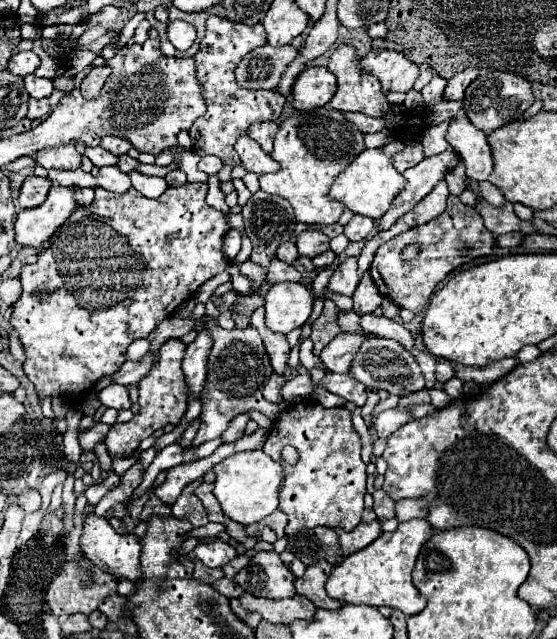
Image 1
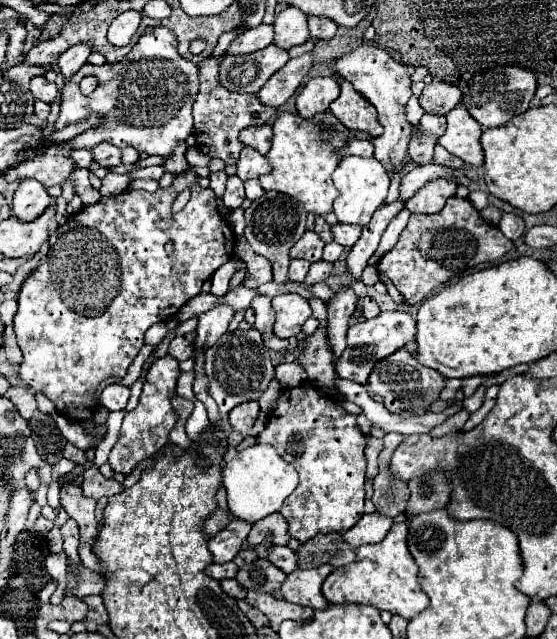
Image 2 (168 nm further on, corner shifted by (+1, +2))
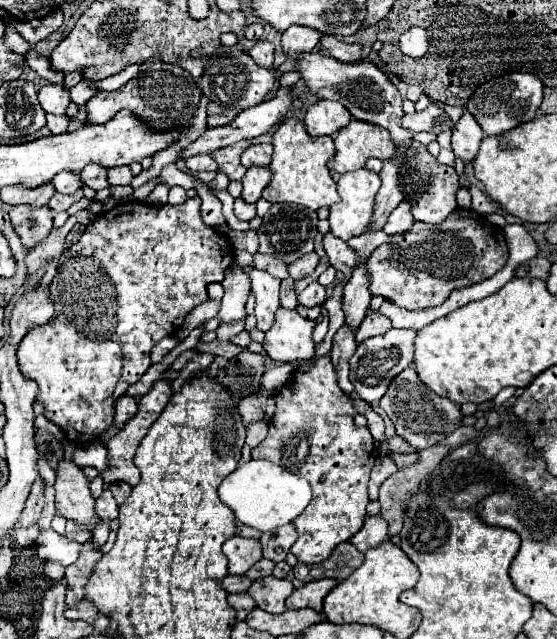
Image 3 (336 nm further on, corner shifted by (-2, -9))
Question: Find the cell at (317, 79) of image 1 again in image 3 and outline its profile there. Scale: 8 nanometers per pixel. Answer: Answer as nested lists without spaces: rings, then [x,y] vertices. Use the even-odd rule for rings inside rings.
[[[319,100],[307,110],[305,128],[311,136],[325,136],[347,126],[349,120],[351,114],[343,104],[331,100]]]

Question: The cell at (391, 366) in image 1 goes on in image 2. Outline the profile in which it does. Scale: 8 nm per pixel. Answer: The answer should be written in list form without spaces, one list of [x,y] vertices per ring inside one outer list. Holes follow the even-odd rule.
[[[400,349],[374,367],[368,379],[368,389],[384,397],[384,407],[390,409],[390,413],[426,413],[444,389],[444,377],[434,369],[418,365],[414,355]]]

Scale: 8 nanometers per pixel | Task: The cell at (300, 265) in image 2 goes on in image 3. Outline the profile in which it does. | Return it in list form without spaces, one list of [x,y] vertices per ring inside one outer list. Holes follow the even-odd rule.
[[[317,280],[311,282],[305,290],[301,290],[301,292],[297,294],[297,302],[303,304],[303,306],[317,306],[317,304],[325,302],[325,298],[327,298],[325,288],[323,288]]]

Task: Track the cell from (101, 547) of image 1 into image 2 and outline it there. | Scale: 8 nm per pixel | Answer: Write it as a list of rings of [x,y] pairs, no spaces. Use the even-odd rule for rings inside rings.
[[[78,481],[62,483],[60,487],[60,505],[62,509],[80,525],[80,543],[94,543],[98,535],[98,521],[94,517],[96,501],[86,499],[82,495],[82,487]]]

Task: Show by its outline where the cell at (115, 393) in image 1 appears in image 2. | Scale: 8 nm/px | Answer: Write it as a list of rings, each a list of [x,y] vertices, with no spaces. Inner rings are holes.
[[[108,385],[100,393],[100,405],[106,407],[108,411],[120,411],[126,407],[130,397],[130,387],[124,385]]]

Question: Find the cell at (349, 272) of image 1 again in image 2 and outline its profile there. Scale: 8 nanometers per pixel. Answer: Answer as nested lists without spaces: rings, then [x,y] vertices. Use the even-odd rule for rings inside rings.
[[[352,289],[336,291],[336,297],[328,303],[328,341],[332,345],[334,357],[346,347],[346,331],[350,327],[350,317],[356,309],[356,293]]]

